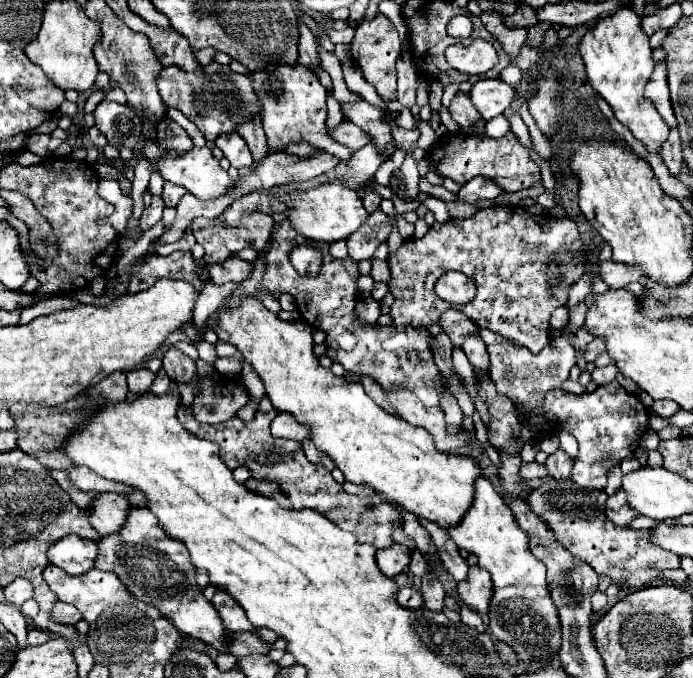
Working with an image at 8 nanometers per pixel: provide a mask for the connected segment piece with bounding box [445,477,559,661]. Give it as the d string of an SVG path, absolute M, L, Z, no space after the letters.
M477 477L475 497L461 523L445 527L451 541L479 559L479 567L487 569L493 579L493 599L489 607L489 631L505 641L523 659L547 659L559 651L559 619L547 591L545 567L529 551L527 533L515 523L513 511L493 489L489 479Z

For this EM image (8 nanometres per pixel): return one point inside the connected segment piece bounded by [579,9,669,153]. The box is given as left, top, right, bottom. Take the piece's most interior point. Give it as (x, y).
(616, 53)

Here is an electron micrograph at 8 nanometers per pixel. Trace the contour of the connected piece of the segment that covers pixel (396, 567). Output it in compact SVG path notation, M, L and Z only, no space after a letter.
M393 543L387 549L377 549L379 571L391 579L395 579L395 575L403 573L407 569L409 561L411 561L411 551L405 545Z

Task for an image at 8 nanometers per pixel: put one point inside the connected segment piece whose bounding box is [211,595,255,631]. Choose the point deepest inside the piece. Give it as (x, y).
(233, 617)

